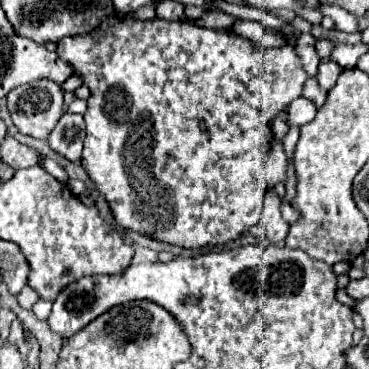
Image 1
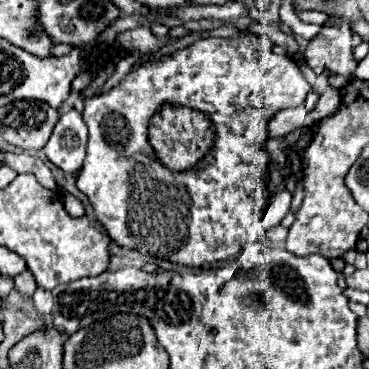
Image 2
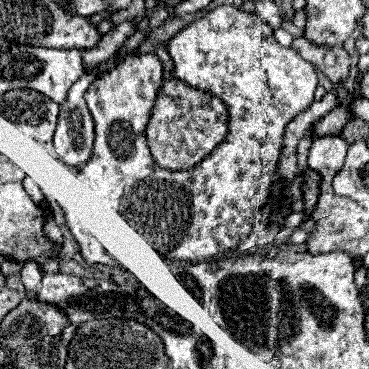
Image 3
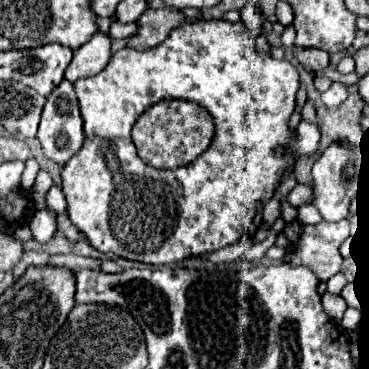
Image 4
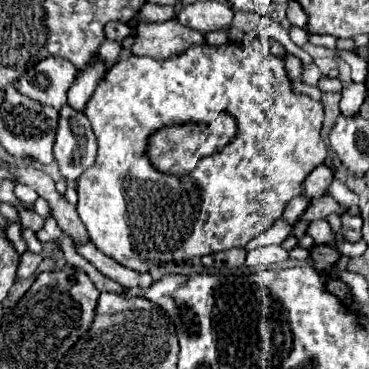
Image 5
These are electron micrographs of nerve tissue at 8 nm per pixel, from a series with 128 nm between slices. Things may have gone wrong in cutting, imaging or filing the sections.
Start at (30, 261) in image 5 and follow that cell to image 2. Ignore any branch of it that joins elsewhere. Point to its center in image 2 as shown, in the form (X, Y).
(2, 286)

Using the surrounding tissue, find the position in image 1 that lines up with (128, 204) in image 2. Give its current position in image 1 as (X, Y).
(125, 198)

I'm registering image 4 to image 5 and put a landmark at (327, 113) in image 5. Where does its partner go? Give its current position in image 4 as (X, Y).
(312, 129)

